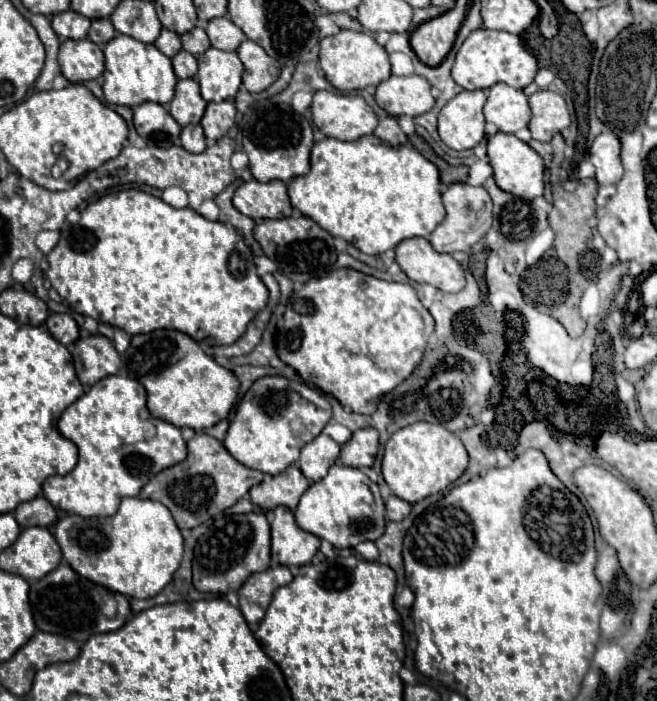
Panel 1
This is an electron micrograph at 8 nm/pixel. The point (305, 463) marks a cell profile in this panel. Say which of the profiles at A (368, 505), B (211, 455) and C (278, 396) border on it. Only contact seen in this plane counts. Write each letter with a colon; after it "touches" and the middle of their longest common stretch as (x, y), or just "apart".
A: touches (325, 475)
B: apart
C: touches (304, 446)

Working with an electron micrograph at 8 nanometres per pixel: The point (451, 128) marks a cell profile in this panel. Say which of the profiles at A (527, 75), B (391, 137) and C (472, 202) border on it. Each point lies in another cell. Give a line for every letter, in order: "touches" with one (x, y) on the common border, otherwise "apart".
A: touches (474, 89)
B: apart
C: apart

